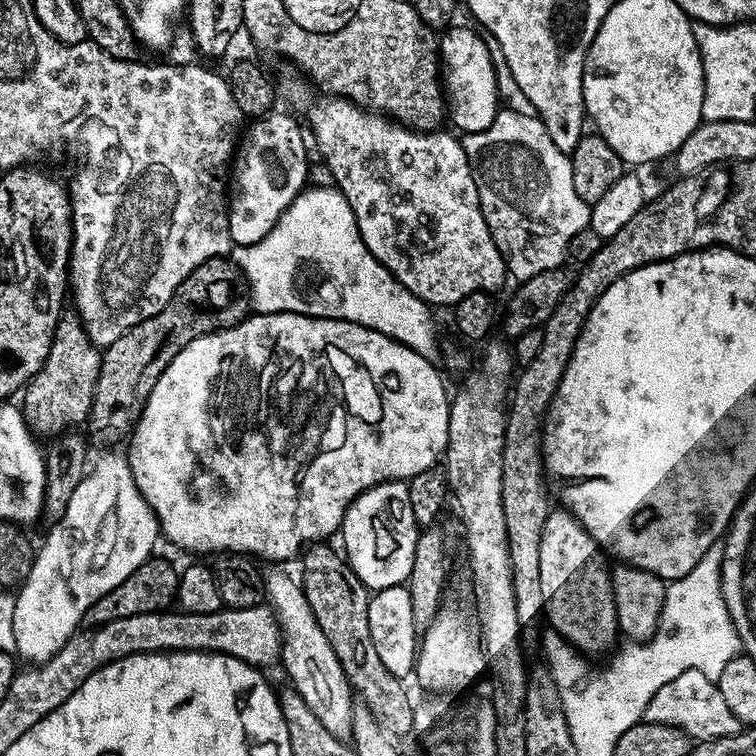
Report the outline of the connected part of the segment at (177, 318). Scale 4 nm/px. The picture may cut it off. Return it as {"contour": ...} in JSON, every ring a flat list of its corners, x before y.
{"contour":[[217,258,202,262,174,290,170,302,150,318,138,322,122,338,103,349,98,370,98,382,94,390,92,403,93,441,101,440,112,444,129,435,130,429,137,421,142,405,152,393,154,382,166,370,166,366,194,338,211,332,219,332,240,323,250,312,250,300,246,295,244,273,228,258]]}

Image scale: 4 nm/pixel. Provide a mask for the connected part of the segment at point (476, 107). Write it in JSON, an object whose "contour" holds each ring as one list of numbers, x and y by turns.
{"contour":[[449,27,439,39,438,59,445,92,445,111,451,122,468,135,480,133,490,126,500,110,496,72,487,44,468,28]]}

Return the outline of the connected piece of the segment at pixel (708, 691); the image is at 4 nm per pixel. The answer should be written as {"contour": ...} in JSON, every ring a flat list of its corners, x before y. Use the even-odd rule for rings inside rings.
{"contour":[[686,670,674,678,674,682,666,682,662,690,650,698,643,719,649,724,665,724,680,728,693,741,733,736,741,731,740,719,726,706,726,698,722,698,720,685,712,676,702,674,698,670]]}

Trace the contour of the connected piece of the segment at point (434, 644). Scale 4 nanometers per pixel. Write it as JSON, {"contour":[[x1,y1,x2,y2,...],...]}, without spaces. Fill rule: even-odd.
{"contour":[[445,603,440,613,434,618,434,622,422,634,422,641,416,656,414,680,417,680,428,692,464,692,480,675,483,677,485,672,486,661,482,647,482,635,477,621,473,617,472,620,468,617,466,609,459,608,456,604]]}

